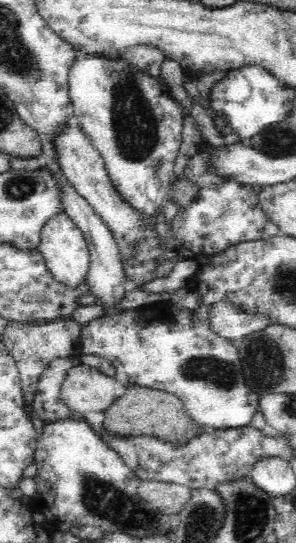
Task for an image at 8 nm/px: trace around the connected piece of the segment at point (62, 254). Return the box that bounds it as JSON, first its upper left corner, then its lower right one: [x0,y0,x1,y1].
[37,211,89,283]

